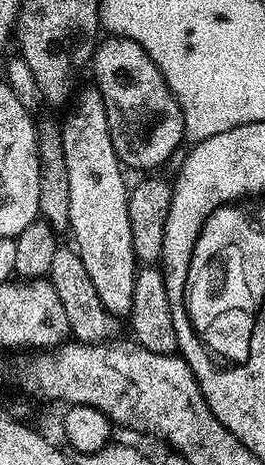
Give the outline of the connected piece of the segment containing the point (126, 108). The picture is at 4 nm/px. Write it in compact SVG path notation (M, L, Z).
M108 36L97 45L95 54L92 55L92 60L90 63L91 73L96 73L96 78L94 78L94 84L98 89L101 90L102 99L105 100L105 108L106 108L106 120L109 122L109 132L110 132L110 140L113 141L114 152L117 157L120 159L121 163L129 170L148 170L144 172L152 172L155 166L160 166L164 161L167 160L168 157L171 156L172 153L175 152L176 149L179 148L180 142L183 143L185 141L184 137L184 117L182 116L182 112L180 111L180 105L178 104L178 100L174 95L170 92L170 88L166 84L166 80L162 76L162 72L158 72L158 68L154 64L154 60L150 60L150 56L146 56L146 52L141 46L138 44L134 44L134 40L130 40L129 38L117 38L115 36Z

